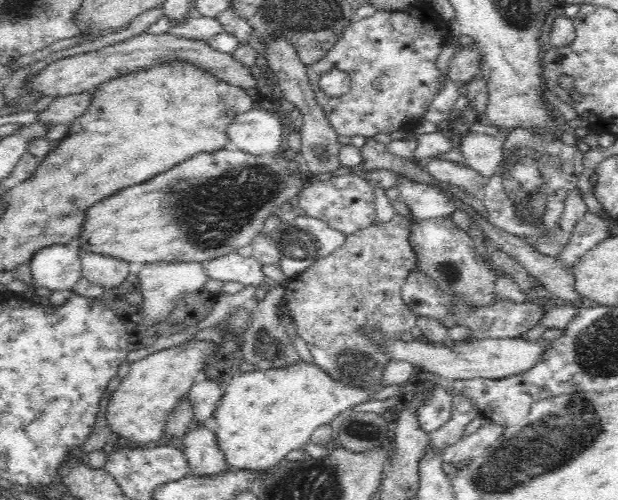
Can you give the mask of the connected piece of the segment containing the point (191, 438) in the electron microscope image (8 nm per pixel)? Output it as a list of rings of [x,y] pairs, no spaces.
[[[196,427],[185,436],[182,444],[189,467],[187,475],[191,477],[214,479],[233,469],[228,463],[226,452],[219,445],[213,427]]]

